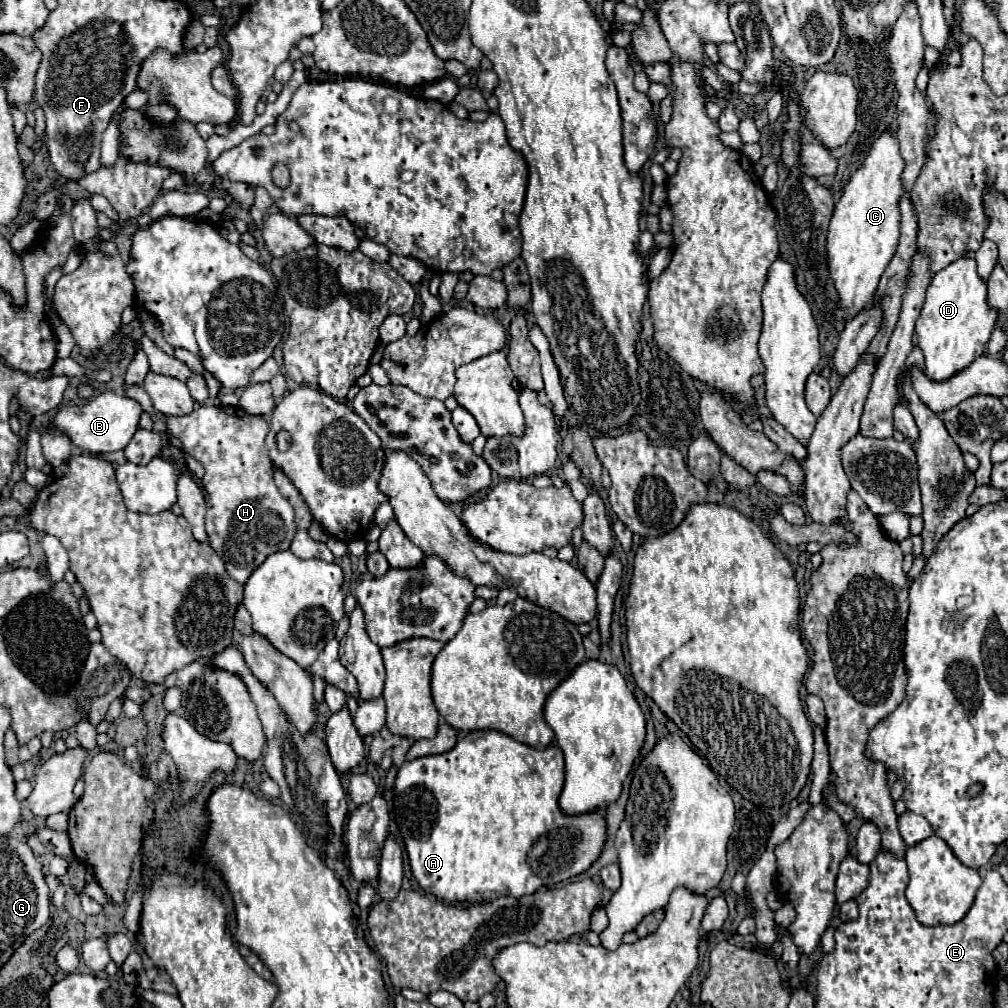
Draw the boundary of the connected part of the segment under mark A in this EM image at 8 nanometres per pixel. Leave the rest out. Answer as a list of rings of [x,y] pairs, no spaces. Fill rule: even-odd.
[[[471,731],[467,737],[459,739],[457,745],[441,755],[427,755],[413,761],[405,761],[399,767],[397,779],[395,779],[395,799],[393,799],[393,815],[401,829],[405,849],[409,855],[411,871],[417,879],[417,883],[431,895],[445,899],[445,901],[469,901],[469,903],[483,903],[493,901],[501,895],[513,895],[523,897],[535,893],[539,887],[553,887],[561,881],[567,881],[571,875],[585,873],[599,857],[605,847],[607,839],[607,821],[605,821],[605,809],[595,809],[583,815],[567,815],[559,807],[559,795],[563,789],[563,755],[561,749],[551,743],[545,751],[537,751],[533,747],[527,747],[513,737],[499,733],[499,731]]]

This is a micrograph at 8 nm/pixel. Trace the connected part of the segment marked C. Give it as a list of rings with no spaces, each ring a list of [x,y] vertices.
[[[885,127],[871,143],[865,161],[849,177],[845,191],[833,211],[827,231],[827,263],[835,289],[841,297],[837,317],[843,321],[853,319],[873,297],[877,283],[893,259],[901,237],[901,211],[899,201],[907,193],[901,181],[905,159],[899,151],[899,139]]]

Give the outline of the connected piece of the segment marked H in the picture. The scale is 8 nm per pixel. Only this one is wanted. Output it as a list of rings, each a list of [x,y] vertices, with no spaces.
[[[125,385],[125,395],[135,399],[145,413],[151,415],[153,423],[165,421],[167,433],[177,437],[183,443],[185,453],[195,457],[203,467],[205,467],[205,477],[203,477],[203,487],[207,491],[209,507],[207,507],[207,517],[205,517],[205,531],[209,535],[209,545],[217,551],[217,555],[223,559],[227,573],[241,585],[247,583],[251,573],[271,555],[277,551],[289,549],[293,535],[297,531],[295,523],[295,511],[291,503],[281,495],[277,485],[273,483],[273,463],[269,459],[267,447],[265,447],[265,437],[269,433],[269,423],[263,417],[253,417],[241,411],[239,407],[223,407],[223,405],[213,405],[205,403],[197,407],[189,415],[181,417],[171,417],[163,415],[157,409],[153,409],[151,399],[143,385]]]

